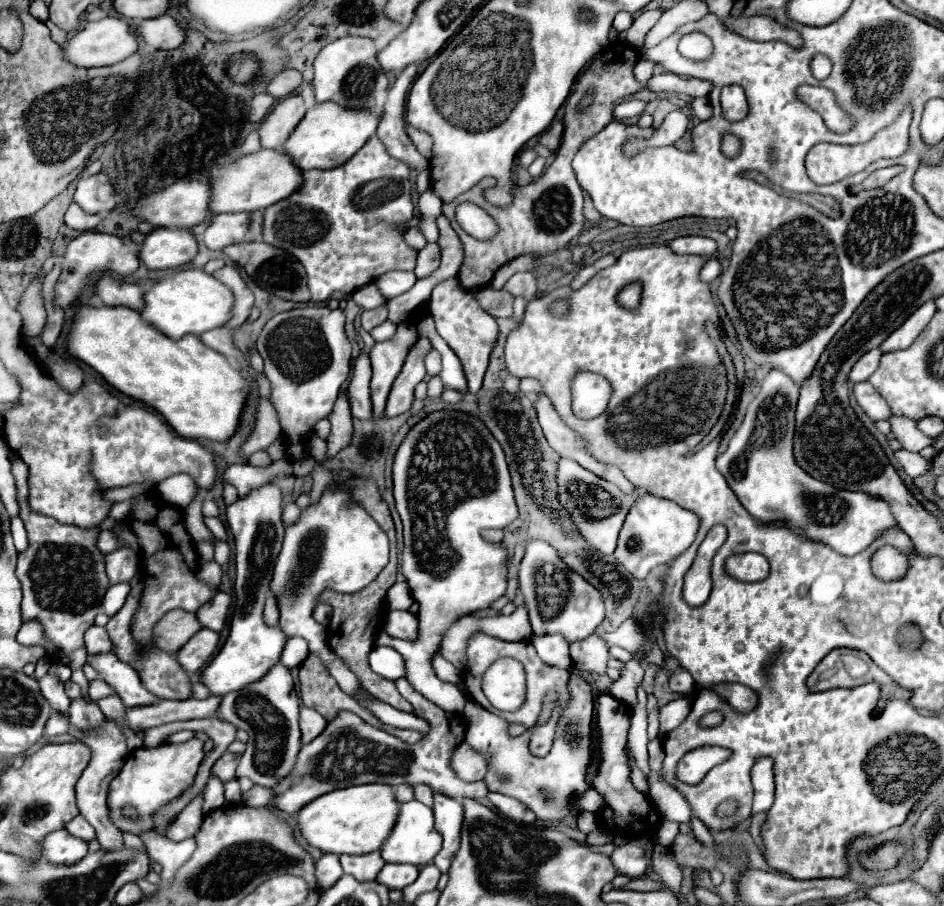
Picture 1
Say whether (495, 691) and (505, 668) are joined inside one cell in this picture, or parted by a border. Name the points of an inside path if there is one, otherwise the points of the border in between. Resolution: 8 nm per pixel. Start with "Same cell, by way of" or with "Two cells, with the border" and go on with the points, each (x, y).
Same cell, by way of (497, 677)

